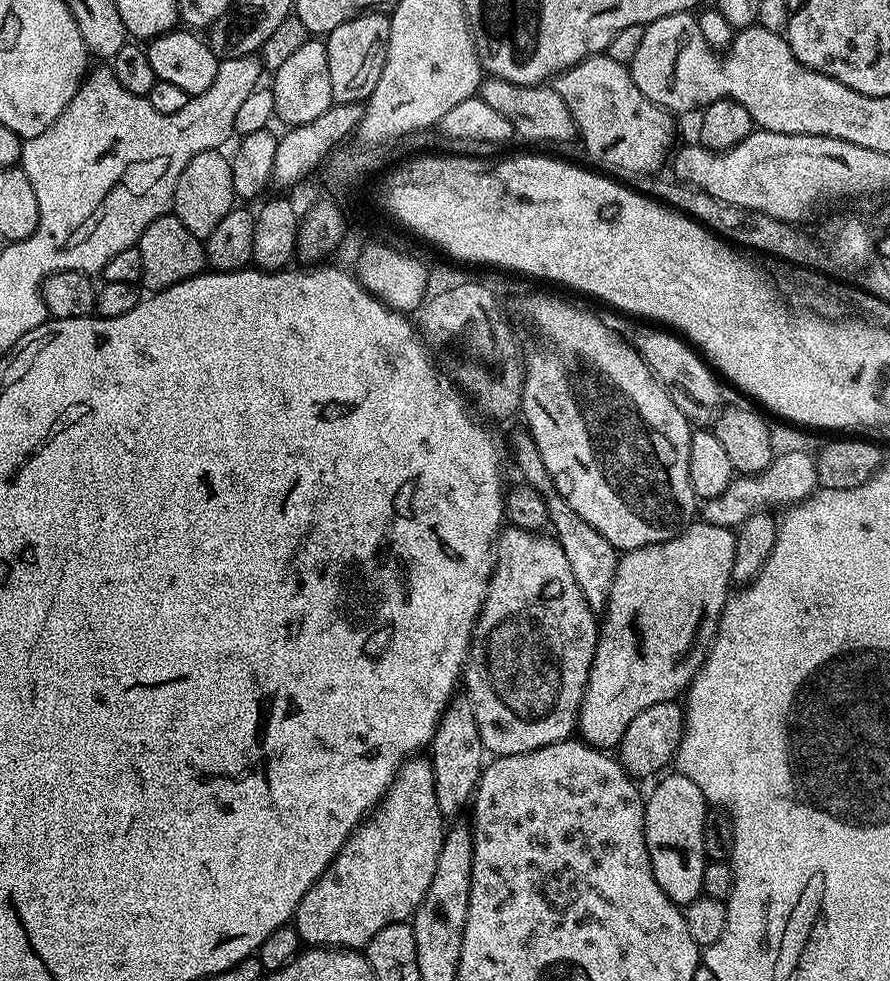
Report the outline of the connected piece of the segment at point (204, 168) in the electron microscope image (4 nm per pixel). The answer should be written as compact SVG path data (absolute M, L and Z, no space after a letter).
M220 150L194 154L190 162L186 162L186 170L178 178L178 186L174 186L174 198L171 211L190 230L190 234L201 238L207 238L230 214L230 210L237 203L238 197L234 190L234 178L232 177L232 162L227 155Z

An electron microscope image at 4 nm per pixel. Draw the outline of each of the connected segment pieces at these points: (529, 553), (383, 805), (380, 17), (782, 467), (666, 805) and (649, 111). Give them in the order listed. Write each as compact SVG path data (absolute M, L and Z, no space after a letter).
M508 526L496 537L494 545L494 563L492 577L488 583L488 593L476 620L476 629L472 632L472 647L468 650L468 662L462 673L462 684L466 689L468 700L474 710L474 718L478 722L478 734L482 738L485 749L493 757L526 754L538 750L542 746L550 746L559 740L567 740L573 735L580 718L580 703L584 700L584 691L588 688L588 675L594 662L596 641L598 639L598 616L586 602L582 590L578 590L578 582L574 582L574 570L570 570L570 562L566 562L566 554L562 554L562 546L551 535L540 536L539 531L527 532L524 528Z
M417 754L405 760L383 800L356 827L318 882L314 882L314 886L306 890L302 902L298 902L294 926L301 941L305 945L321 948L364 950L378 930L411 921L422 898L426 898L426 890L430 890L434 866L438 866L438 854L444 845L445 831L446 818L438 810L438 798L434 794L432 761Z
M373 10L356 16L350 22L329 32L326 46L326 62L330 66L330 90L337 104L356 104L367 101L382 78L382 66L386 66L386 50L390 38L390 19L383 11Z
M810 451L808 452L784 452L773 455L770 466L754 476L737 475L714 498L703 501L702 520L703 523L731 528L739 528L746 518L750 518L756 512L765 510L776 510L779 504L791 506L799 504L806 497L817 491L816 483L816 458Z
M664 774L655 781L652 793L644 802L644 841L650 858L650 866L658 886L675 904L681 906L694 902L702 895L704 855L704 820L710 805L702 790L679 774Z
M607 54L587 56L585 60L579 60L571 68L559 73L555 77L554 87L574 118L579 143L584 143L585 150L601 164L601 169L617 168L620 172L636 172L635 174L659 173L656 171L663 166L668 151L669 156L673 151L672 139L676 136L676 124L672 120L675 119L673 113L647 100L642 90L634 86L629 65L614 62L614 58Z

